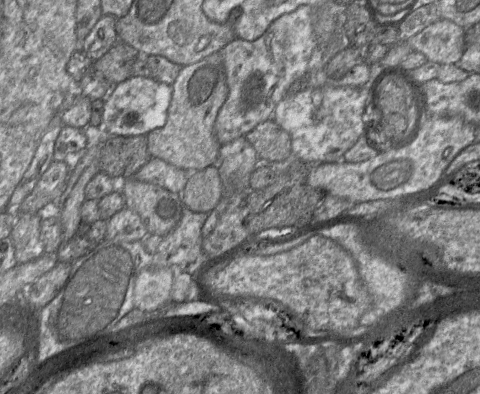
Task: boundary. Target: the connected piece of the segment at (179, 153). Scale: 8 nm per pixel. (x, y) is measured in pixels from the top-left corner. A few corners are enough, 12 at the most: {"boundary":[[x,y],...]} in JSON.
{"boundary":[[221,51],[182,66],[151,157],[217,165],[228,96]]}

